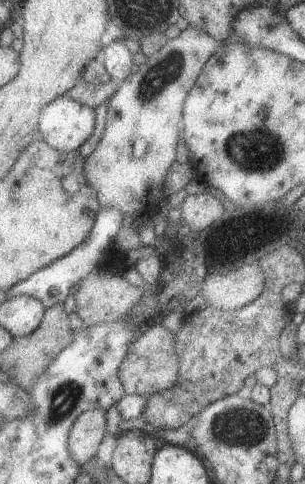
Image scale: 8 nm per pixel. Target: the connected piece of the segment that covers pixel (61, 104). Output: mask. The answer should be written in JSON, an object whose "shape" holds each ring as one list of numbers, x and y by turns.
{"shape":[[61,96,43,108,40,137,64,152,77,152,95,133,97,113,88,105]]}

